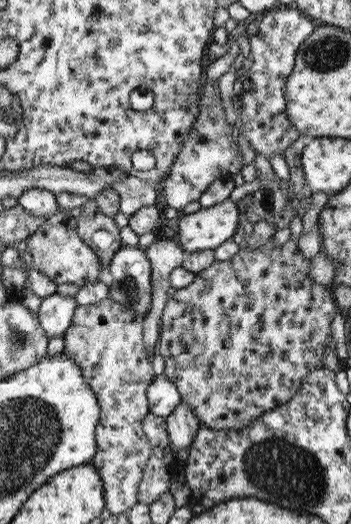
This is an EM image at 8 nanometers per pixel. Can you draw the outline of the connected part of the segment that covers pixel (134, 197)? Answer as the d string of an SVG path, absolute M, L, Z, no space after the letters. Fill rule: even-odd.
M128 175L122 182L112 182L108 188L120 192L120 211L128 216L141 207L155 205L157 202L157 190L136 176Z

